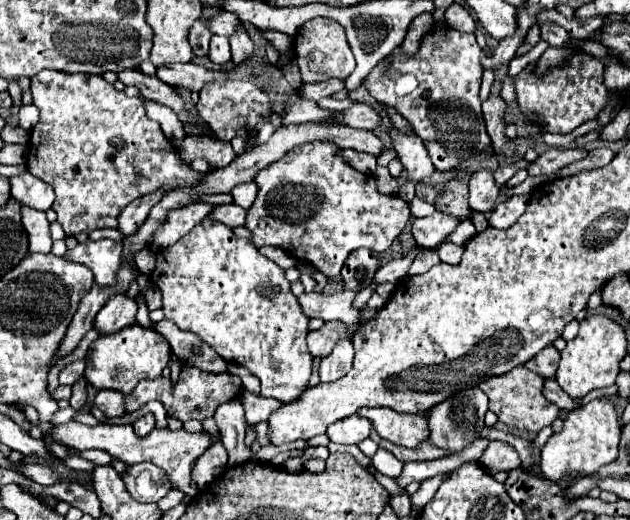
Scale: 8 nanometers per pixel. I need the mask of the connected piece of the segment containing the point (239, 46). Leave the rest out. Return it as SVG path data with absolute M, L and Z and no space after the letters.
M245 28L237 30L237 34L233 34L229 40L231 40L231 52L233 52L233 62L235 64L241 64L247 58L251 58L253 42L251 42L249 34L245 32Z

